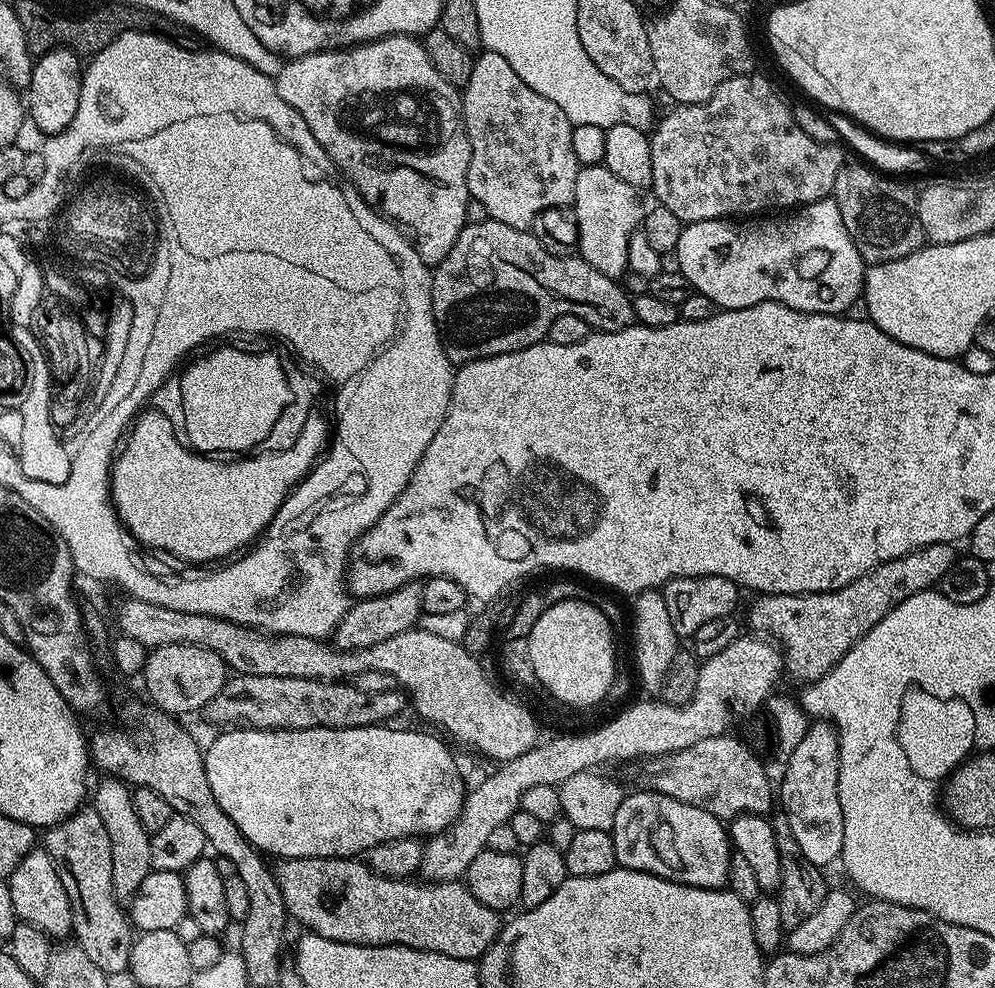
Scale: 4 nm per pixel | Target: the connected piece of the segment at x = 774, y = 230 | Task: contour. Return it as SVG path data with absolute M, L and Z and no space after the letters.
M835 200L806 204L791 214L772 214L755 222L740 222L737 228L732 224L735 223L731 219L684 224L675 249L679 272L697 293L712 298L717 309L749 308L769 300L799 312L838 316L847 313L848 307L861 299L866 265L858 254L858 245L846 230L846 222L842 222L842 210L838 210Z

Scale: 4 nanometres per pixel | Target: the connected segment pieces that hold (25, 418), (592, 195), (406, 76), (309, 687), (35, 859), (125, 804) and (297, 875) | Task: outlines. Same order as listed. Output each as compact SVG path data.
M28 340L28 356L24 356L24 360L28 373L25 374L26 386L24 390L20 390L22 402L18 406L18 456L24 468L16 470L16 473L32 484L60 484L70 476L72 455L56 434L56 418L52 413L54 402L48 392L48 384L52 384L52 380L56 380L58 374L54 374L54 370L49 370L47 356L38 342Z
M603 164L581 167L574 186L574 211L578 218L580 246L578 254L594 270L620 278L628 272L630 238L642 224L641 193L634 186L626 186L622 178L610 174Z
M384 36L381 40L369 40L367 44L357 44L351 48L334 48L331 52L311 52L305 56L289 59L284 65L282 74L275 76L278 94L302 118L306 118L306 126L310 126L310 134L318 138L318 146L326 150L326 154L336 163L336 171L343 179L348 180L360 191L360 197L375 202L379 211L395 222L410 237L416 247L417 254L430 266L435 266L454 250L454 242L458 242L458 234L466 223L466 206L470 199L468 194L468 167L470 166L470 142L464 129L464 110L461 93L430 62L423 43L415 36Z
M233 675L210 698L210 702L202 709L212 724L220 726L247 726L249 728L365 728L375 724L384 726L392 720L410 701L399 687L390 690L362 690L352 682L337 682L334 680L311 680L310 678L294 678L293 676L242 676Z
M33 847L32 852L26 854L26 858L22 858L22 862L18 862L16 869L6 877L6 883L10 890L10 902L17 921L42 930L42 934L50 938L64 935L67 937L71 933L70 898L66 894L66 886L62 886L62 878L58 878L58 870L50 854L45 852L43 847Z
M104 778L96 788L96 793L91 793L94 810L98 818L102 818L102 826L106 826L106 835L110 837L110 862L112 863L112 885L117 897L130 898L142 886L142 878L153 871L150 862L151 835L144 829L142 822L138 822L138 814L134 810L132 801L133 789L123 780Z
M307 856L306 858L290 858L289 860L280 858L275 861L274 871L276 881L278 882L278 890L282 890L282 898L286 902L286 910L289 917L295 923L297 920L304 927L304 930L307 930L309 933L321 936L327 940L333 940L334 942L360 944L363 948L377 948L387 944L397 944L403 948L413 948L423 952L437 952L438 954L446 954L450 958L462 958L463 960L476 962L484 955L484 951L496 941L496 936L502 927L501 917L493 908L487 908L485 904L478 902L478 898L474 898L472 889L468 887L467 883L459 880L419 882L420 884L415 884L415 879L412 878L397 878L395 876L379 876L374 874L363 859L349 858L347 856Z

